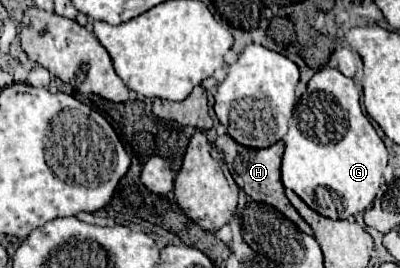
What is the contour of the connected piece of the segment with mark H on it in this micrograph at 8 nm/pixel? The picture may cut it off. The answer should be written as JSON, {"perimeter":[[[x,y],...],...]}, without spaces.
{"perimeter":[[[223,135],[215,141],[215,145],[223,151],[225,155],[225,163],[227,163],[227,169],[231,171],[235,183],[249,195],[253,197],[255,201],[259,203],[267,203],[275,209],[279,209],[287,219],[291,219],[303,233],[311,235],[311,227],[299,217],[299,213],[293,209],[293,205],[289,203],[289,199],[285,197],[285,189],[283,189],[283,183],[281,183],[281,155],[283,155],[283,141],[277,141],[275,145],[267,147],[267,149],[247,149],[243,145],[239,145],[237,141],[233,141],[229,135]]]}

